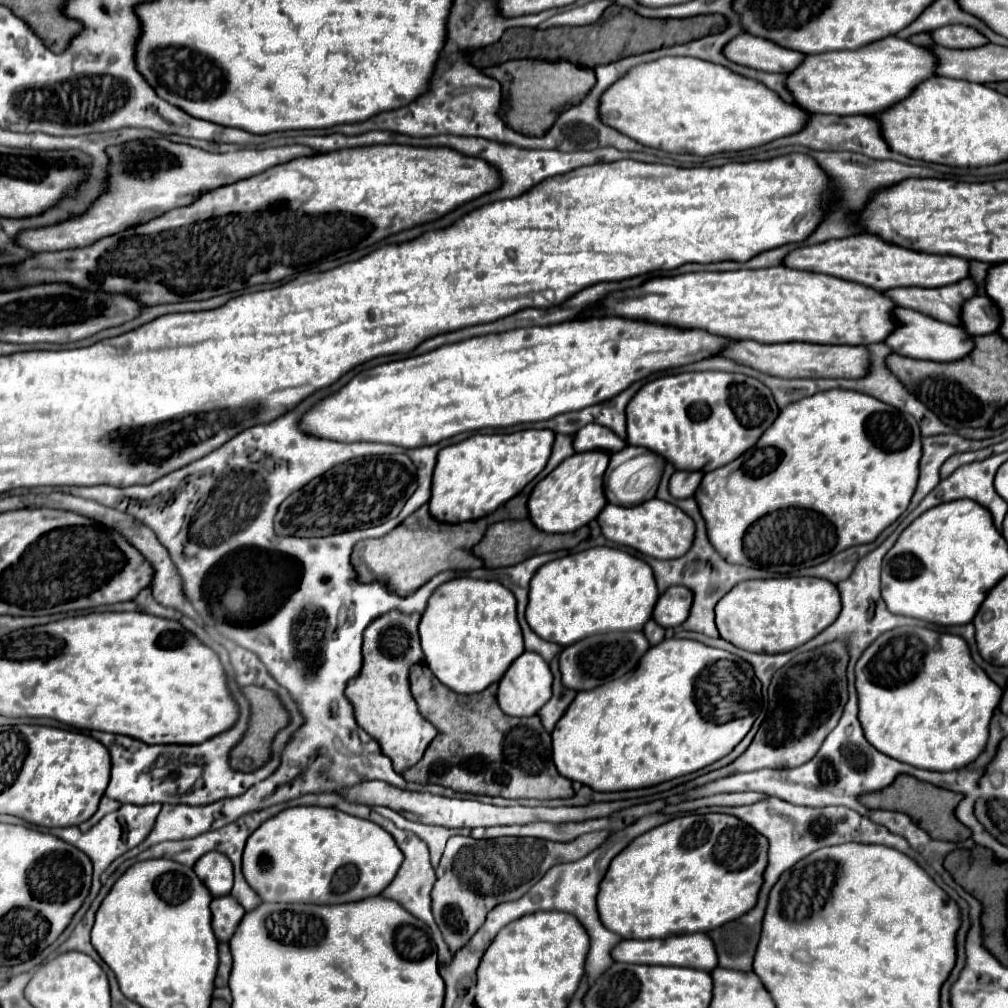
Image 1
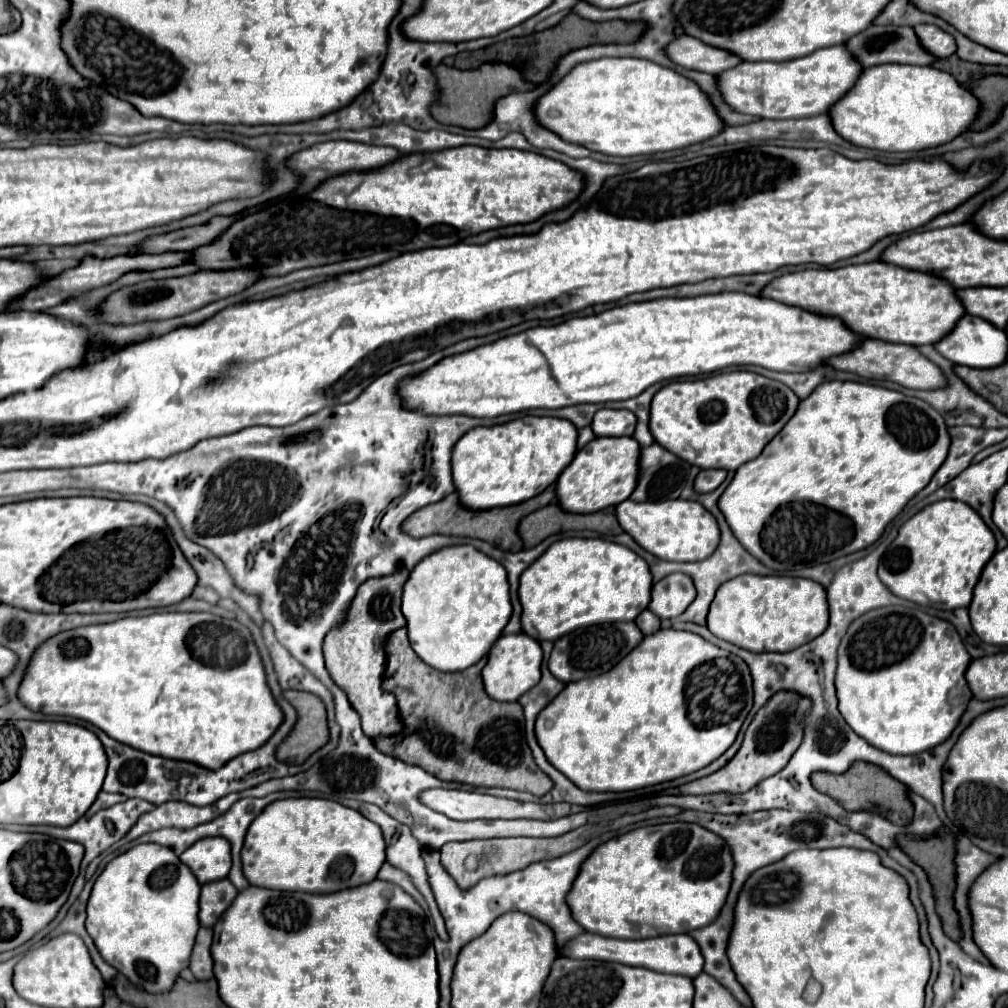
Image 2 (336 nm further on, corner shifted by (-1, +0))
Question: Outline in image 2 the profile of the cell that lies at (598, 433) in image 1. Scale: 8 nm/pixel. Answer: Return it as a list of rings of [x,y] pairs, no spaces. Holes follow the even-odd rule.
[[[603,408],[595,414],[591,428],[595,436],[633,436],[635,422],[637,418],[629,410]]]

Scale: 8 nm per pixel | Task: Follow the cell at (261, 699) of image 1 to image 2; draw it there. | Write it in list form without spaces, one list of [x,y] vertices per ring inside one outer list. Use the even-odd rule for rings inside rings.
[[[285,690],[283,698],[297,710],[297,722],[279,744],[275,756],[285,764],[303,764],[329,740],[325,706],[317,696],[299,690]]]

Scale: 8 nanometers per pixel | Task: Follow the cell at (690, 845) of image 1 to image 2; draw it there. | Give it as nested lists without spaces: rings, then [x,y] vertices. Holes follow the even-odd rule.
[[[699,824],[643,826],[601,844],[583,862],[567,904],[587,932],[601,936],[645,939],[691,932],[719,916],[733,868],[729,844]]]

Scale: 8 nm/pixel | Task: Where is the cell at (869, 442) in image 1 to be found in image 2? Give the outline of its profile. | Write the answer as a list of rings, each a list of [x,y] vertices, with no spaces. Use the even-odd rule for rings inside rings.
[[[839,380],[823,382],[823,384],[819,384],[819,388],[815,388],[815,392],[811,392],[809,398],[801,400],[795,416],[783,426],[783,432],[779,432],[779,436],[775,436],[775,440],[771,440],[771,444],[767,444],[767,448],[763,448],[763,452],[755,460],[739,466],[731,484],[725,488],[725,492],[719,498],[719,510],[723,512],[733,536],[743,544],[743,548],[747,548],[747,552],[751,552],[751,556],[755,556],[761,564],[765,564],[771,570],[791,572],[791,570],[801,570],[807,566],[831,562],[835,558],[863,550],[879,540],[885,526],[903,510],[903,506],[939,470],[939,466],[947,458],[949,442],[951,440],[949,440],[943,416],[919,398],[911,398],[911,396],[905,396],[905,394],[889,390],[889,388],[863,384],[863,382],[839,382]]]

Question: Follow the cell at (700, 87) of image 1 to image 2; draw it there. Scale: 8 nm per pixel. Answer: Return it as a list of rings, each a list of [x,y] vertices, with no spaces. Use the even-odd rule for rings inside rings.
[[[599,58],[581,64],[571,70],[551,92],[541,96],[535,112],[539,122],[563,140],[611,156],[639,156],[677,150],[705,142],[725,130],[723,118],[717,114],[711,98],[697,86],[697,82],[671,68],[651,64],[641,58]]]

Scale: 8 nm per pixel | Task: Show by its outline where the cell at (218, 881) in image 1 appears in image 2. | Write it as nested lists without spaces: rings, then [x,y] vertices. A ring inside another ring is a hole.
[[[213,836],[195,842],[181,854],[183,864],[187,864],[199,884],[209,884],[227,878],[231,870],[231,850],[225,838]]]

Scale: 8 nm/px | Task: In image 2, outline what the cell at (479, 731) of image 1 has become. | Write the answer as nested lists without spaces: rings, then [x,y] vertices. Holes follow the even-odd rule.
[[[401,628],[393,632],[387,638],[387,670],[383,674],[383,688],[387,692],[393,692],[397,698],[399,712],[405,720],[405,728],[401,732],[401,740],[385,740],[377,738],[373,740],[379,752],[387,756],[395,756],[407,764],[417,764],[419,768],[427,770],[433,776],[439,776],[439,780],[449,780],[449,782],[461,782],[461,784],[471,784],[471,786],[485,786],[485,788],[513,788],[513,790],[523,790],[531,792],[535,796],[545,796],[551,788],[553,782],[549,776],[539,770],[539,766],[533,760],[531,748],[527,746],[525,740],[525,728],[523,728],[523,708],[519,702],[497,702],[491,700],[483,688],[483,662],[463,670],[463,672],[437,672],[431,666],[423,664],[419,656],[415,656],[409,640],[407,640],[407,630]]]

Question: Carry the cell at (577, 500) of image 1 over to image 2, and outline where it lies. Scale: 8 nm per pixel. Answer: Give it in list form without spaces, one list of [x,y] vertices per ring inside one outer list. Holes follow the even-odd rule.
[[[595,438],[583,450],[579,450],[573,462],[563,470],[557,480],[557,498],[561,508],[575,514],[599,512],[609,506],[617,506],[627,500],[637,482],[639,444],[635,438]]]

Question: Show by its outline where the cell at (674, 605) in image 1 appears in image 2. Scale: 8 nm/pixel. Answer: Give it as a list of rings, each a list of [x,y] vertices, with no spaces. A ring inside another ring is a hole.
[[[669,574],[653,586],[649,610],[661,620],[681,616],[695,600],[695,586],[687,574]]]

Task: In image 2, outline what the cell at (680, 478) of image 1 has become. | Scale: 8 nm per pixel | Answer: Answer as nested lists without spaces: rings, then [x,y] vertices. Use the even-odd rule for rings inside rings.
[[[701,470],[695,478],[695,492],[703,494],[703,492],[713,492],[727,476],[727,470]]]

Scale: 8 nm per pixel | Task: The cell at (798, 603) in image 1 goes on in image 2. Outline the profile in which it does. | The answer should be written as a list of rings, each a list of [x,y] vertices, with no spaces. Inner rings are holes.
[[[743,574],[717,590],[707,616],[707,628],[721,640],[741,646],[749,652],[789,652],[829,626],[829,604],[825,588],[807,578],[757,576]]]

